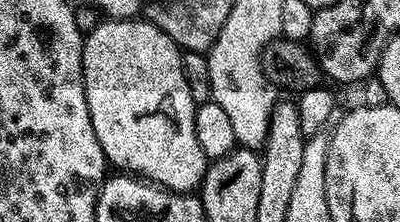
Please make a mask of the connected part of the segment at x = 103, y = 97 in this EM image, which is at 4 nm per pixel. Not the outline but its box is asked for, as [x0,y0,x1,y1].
[81,19,207,194]

